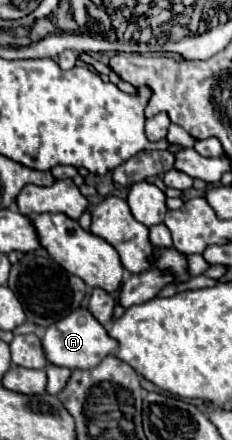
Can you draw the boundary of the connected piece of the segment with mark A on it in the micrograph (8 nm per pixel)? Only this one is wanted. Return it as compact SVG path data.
M77 308L63 320L51 324L43 336L43 350L51 364L65 368L95 368L105 356L117 350L117 340L107 334L107 330L97 322L97 318L87 308Z

